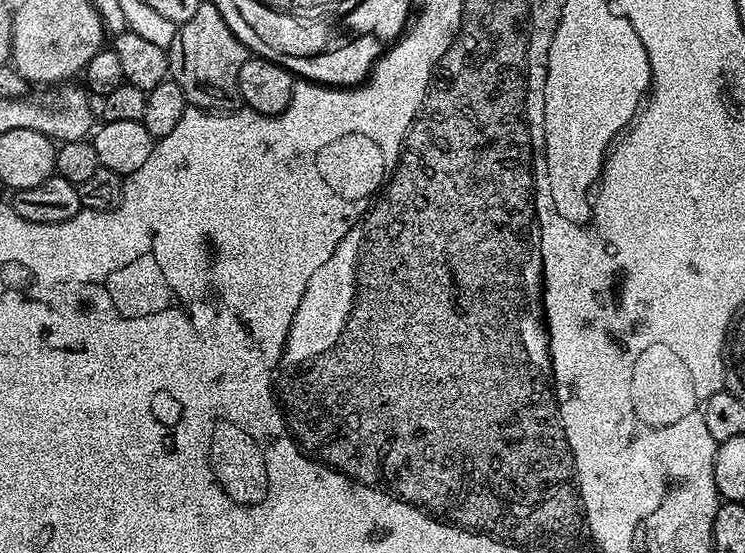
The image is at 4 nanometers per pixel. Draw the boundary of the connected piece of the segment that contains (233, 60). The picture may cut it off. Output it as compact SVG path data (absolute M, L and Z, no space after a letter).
M202 2L194 18L178 28L178 49L180 48L180 76L178 83L186 94L189 105L207 108L209 112L237 111L237 97L240 95L239 75L242 64L250 57L249 49L226 26L226 18L218 14L211 2Z

